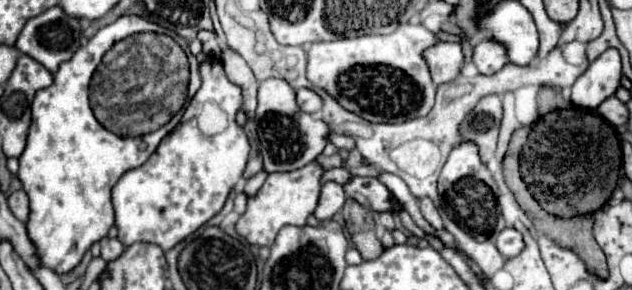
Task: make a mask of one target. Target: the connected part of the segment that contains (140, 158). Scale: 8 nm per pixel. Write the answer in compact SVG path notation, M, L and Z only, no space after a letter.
M121 16L117 22L101 28L93 38L89 38L89 42L81 46L71 60L63 62L53 76L53 84L39 90L31 104L33 120L27 134L27 146L19 156L17 176L29 196L29 220L25 224L27 234L35 246L41 266L51 268L57 274L71 272L91 244L107 236L115 222L111 188L127 170L141 166L155 152L163 136L170 133L183 116L184 108L153 134L133 138L109 134L109 130L105 130L93 114L89 84L105 50L109 50L109 46L121 38L143 32L167 34L183 48L191 64L191 82L186 98L186 102L189 102L201 86L201 76L199 62L189 52L187 42L172 30L165 30L153 22L147 22L145 18Z

